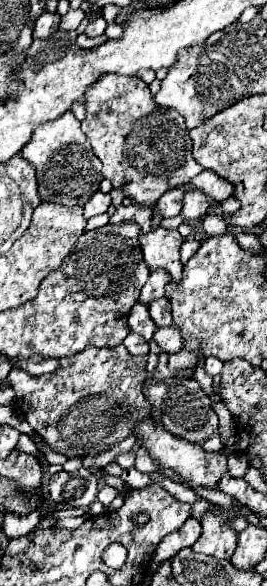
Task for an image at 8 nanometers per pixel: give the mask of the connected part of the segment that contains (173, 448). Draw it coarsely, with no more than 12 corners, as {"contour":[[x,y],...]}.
{"contour":[[148,417],[136,435],[184,481],[216,487],[224,453],[174,437]]}

